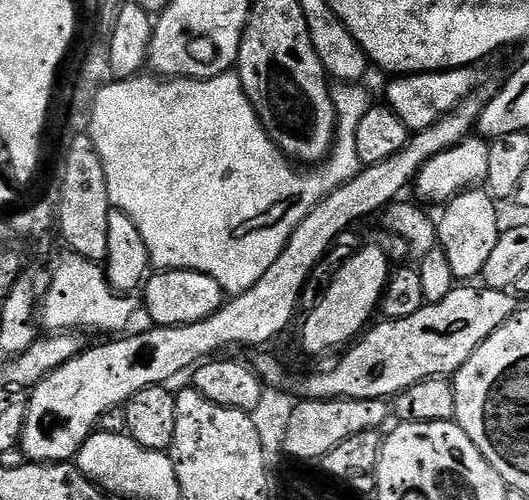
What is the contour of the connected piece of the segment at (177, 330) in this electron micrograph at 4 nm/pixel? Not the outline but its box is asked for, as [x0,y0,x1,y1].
[20,98,483,463]

